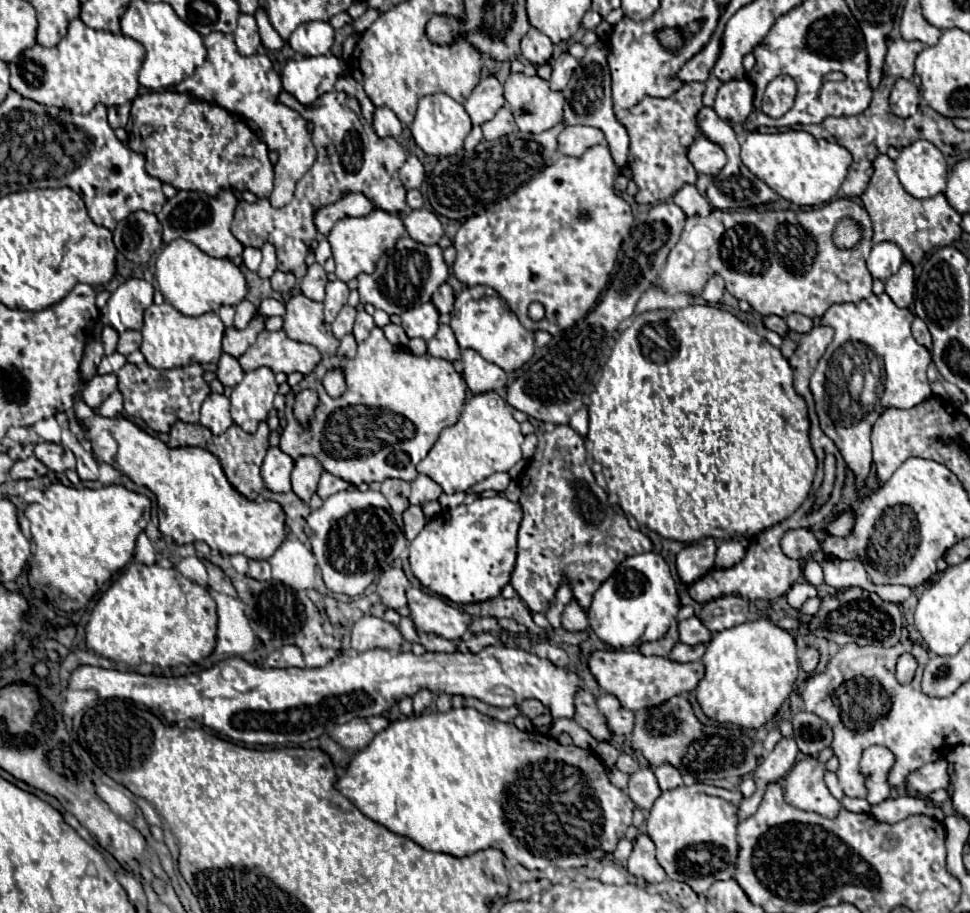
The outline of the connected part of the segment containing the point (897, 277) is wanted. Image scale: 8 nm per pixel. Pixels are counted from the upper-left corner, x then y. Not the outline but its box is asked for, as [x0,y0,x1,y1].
[885,262,915,308]

